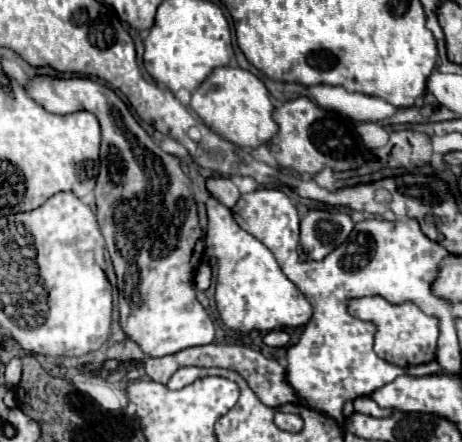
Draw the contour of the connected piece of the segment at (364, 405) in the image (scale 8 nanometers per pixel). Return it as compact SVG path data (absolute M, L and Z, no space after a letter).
M360 397L354 401L354 411L370 417L390 417L392 409L380 409L370 397Z

